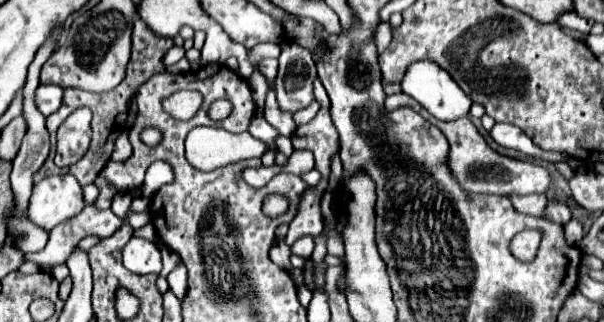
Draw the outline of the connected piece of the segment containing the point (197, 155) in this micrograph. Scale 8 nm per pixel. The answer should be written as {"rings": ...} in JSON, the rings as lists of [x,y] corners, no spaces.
{"rings":[[[200,126],[186,138],[186,160],[198,170],[216,170],[234,162],[261,158],[268,146],[248,132],[232,134],[224,128]]]}

